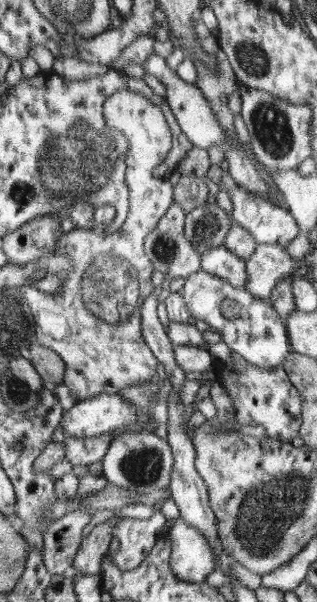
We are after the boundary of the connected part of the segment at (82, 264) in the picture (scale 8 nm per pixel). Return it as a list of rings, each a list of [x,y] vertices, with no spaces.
[[[120,89],[113,93],[103,104],[103,116],[109,122],[109,125],[114,129],[120,130],[120,133],[125,135],[125,138],[128,142],[128,149],[125,157],[125,178],[127,181],[127,186],[129,187],[129,210],[127,213],[127,218],[124,220],[122,227],[116,233],[105,234],[99,229],[80,229],[78,227],[69,227],[66,228],[66,232],[62,233],[62,237],[58,240],[58,246],[52,250],[54,255],[64,255],[70,259],[72,263],[72,270],[70,272],[62,272],[58,274],[58,277],[61,280],[62,287],[60,287],[56,294],[42,293],[29,285],[24,285],[22,287],[22,293],[24,293],[24,300],[28,302],[29,309],[32,310],[32,314],[36,319],[36,337],[35,340],[38,344],[50,348],[52,351],[55,351],[63,360],[67,366],[66,373],[64,373],[64,385],[70,389],[70,393],[75,397],[76,401],[84,401],[90,399],[94,396],[99,396],[100,394],[118,394],[120,391],[124,390],[126,386],[132,386],[132,384],[142,384],[142,382],[148,382],[154,378],[154,376],[163,375],[161,370],[160,363],[158,358],[152,353],[152,350],[148,347],[148,344],[144,341],[142,332],[141,332],[141,317],[142,317],[142,305],[146,301],[148,294],[154,291],[155,287],[152,284],[152,273],[154,267],[146,255],[144,255],[144,240],[146,236],[152,232],[152,230],[157,226],[159,219],[162,219],[162,216],[166,213],[166,210],[171,206],[173,200],[173,189],[170,186],[170,182],[167,180],[167,177],[154,176],[153,171],[155,167],[162,163],[169,152],[169,149],[172,147],[172,136],[169,125],[167,124],[166,118],[162,110],[158,106],[154,106],[148,98],[146,98],[140,92],[130,91],[129,89]]]

